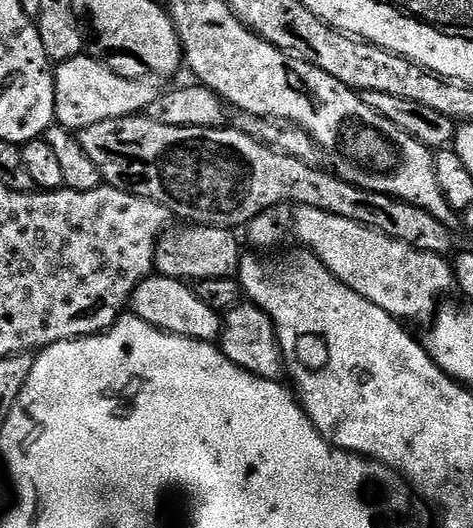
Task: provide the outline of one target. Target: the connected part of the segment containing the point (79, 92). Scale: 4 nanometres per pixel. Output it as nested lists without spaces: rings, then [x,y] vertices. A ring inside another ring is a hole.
[[[81,55],[69,61],[59,62],[55,66],[56,82],[54,83],[55,124],[63,129],[79,131],[94,127],[106,119],[134,117],[143,114],[154,103],[158,92],[157,86],[147,85],[147,80],[135,81],[115,73],[95,56]]]

